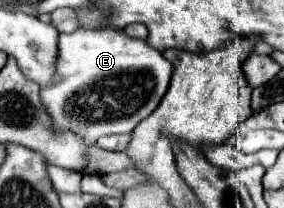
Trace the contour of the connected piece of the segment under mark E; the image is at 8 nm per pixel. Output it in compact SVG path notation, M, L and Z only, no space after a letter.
M115 29L59 33L59 59L55 65L59 81L53 87L41 87L41 103L55 121L55 129L71 131L87 145L95 145L103 135L131 133L135 125L159 105L173 69L171 63L145 41Z

